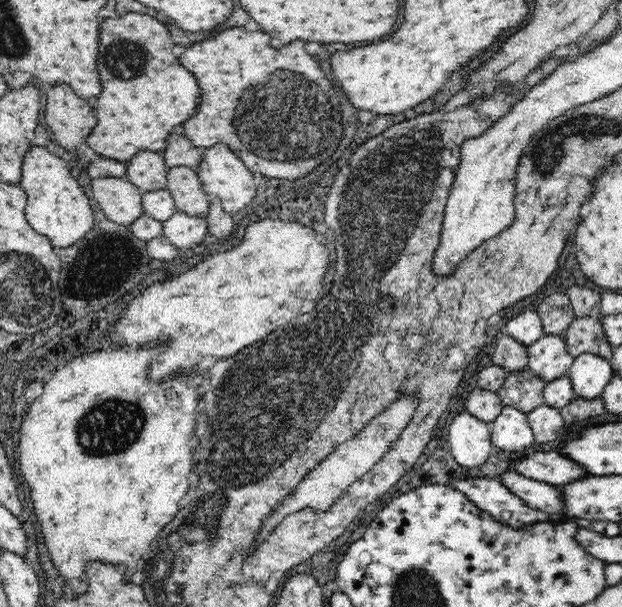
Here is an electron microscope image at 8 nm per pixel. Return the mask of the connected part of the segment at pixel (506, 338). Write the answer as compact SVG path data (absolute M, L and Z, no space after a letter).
M502 330L496 336L492 361L493 364L504 368L508 372L523 370L523 368L528 366L526 346L517 342L517 340Z

